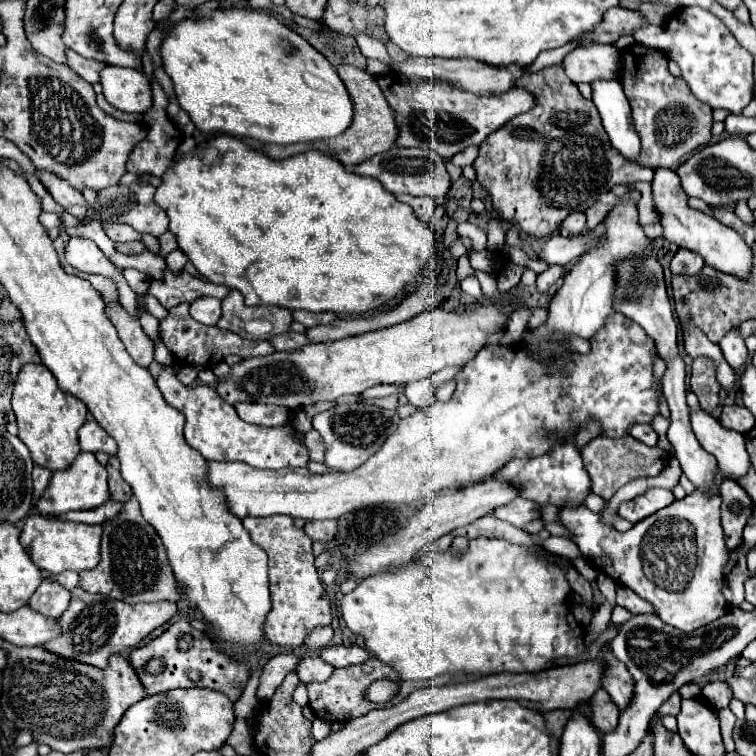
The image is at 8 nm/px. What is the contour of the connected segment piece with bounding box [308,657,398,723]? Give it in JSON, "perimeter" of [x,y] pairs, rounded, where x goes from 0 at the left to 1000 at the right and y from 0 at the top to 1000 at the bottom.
{"perimeter":[[[487,869],[479,880],[463,880],[463,882],[455,882],[455,885],[442,885],[442,890],[429,901],[429,903],[410,903],[407,906],[407,919],[410,919],[410,935],[415,940],[415,946],[421,951],[429,951],[429,954],[447,954],[447,956],[458,956],[463,951],[471,951],[471,948],[479,948],[481,943],[503,935],[497,930],[489,930],[481,925],[481,914],[484,909],[497,901],[497,898],[521,898],[526,901],[526,890],[521,882],[505,877],[503,872],[497,869]]]}

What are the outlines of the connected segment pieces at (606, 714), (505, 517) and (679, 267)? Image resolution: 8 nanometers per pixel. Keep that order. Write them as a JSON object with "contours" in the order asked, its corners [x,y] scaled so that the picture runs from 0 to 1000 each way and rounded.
{"contours":[[[[791,911],[786,922],[778,927],[778,943],[780,943],[783,959],[794,970],[807,970],[817,959],[820,938],[817,933],[812,933],[812,927],[807,925],[807,919],[799,911]]],[[[683,657],[683,660],[675,663],[672,668],[656,673],[653,684],[664,687],[664,689],[672,689],[672,692],[677,692],[680,697],[693,697],[698,689],[714,687],[714,684],[717,684],[717,673],[714,673],[714,668],[709,668],[706,663]]],[[[899,329],[889,343],[889,361],[892,364],[923,364],[931,353],[931,345],[921,340],[921,335],[910,335],[907,329]]]]}

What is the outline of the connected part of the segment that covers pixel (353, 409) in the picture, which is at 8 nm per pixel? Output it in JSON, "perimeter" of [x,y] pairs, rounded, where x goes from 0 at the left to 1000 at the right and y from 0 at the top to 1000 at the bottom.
{"perimeter":[[[476,530],[468,536],[442,536],[434,544],[415,549],[413,560],[431,586],[431,618],[437,623],[468,623],[505,591],[516,573],[524,570],[529,552],[524,544]]]}

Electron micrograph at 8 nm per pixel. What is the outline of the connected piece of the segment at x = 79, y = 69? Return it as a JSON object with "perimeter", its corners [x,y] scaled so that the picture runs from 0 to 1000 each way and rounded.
{"perimeter":[[[90,65],[87,73],[90,73],[90,89],[98,91],[101,97],[106,97],[106,102],[111,102],[116,110],[130,110],[132,107],[132,94],[140,89],[140,83],[127,81],[127,78],[106,75],[95,65]]]}

